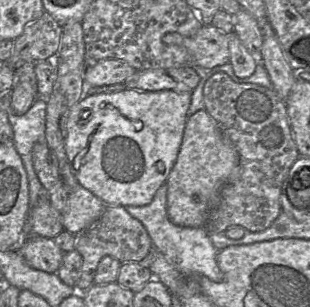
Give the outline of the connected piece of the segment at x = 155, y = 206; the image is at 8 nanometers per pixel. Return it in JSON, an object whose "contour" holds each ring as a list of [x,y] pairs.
{"contour":[[[167,181],[158,189],[153,200],[145,206],[126,206],[126,211],[139,220],[147,230],[153,247],[185,277],[190,277],[196,285],[197,275],[203,275],[213,282],[221,282],[223,273],[217,264],[218,250],[212,244],[205,227],[183,227],[172,223],[167,214]]]}

